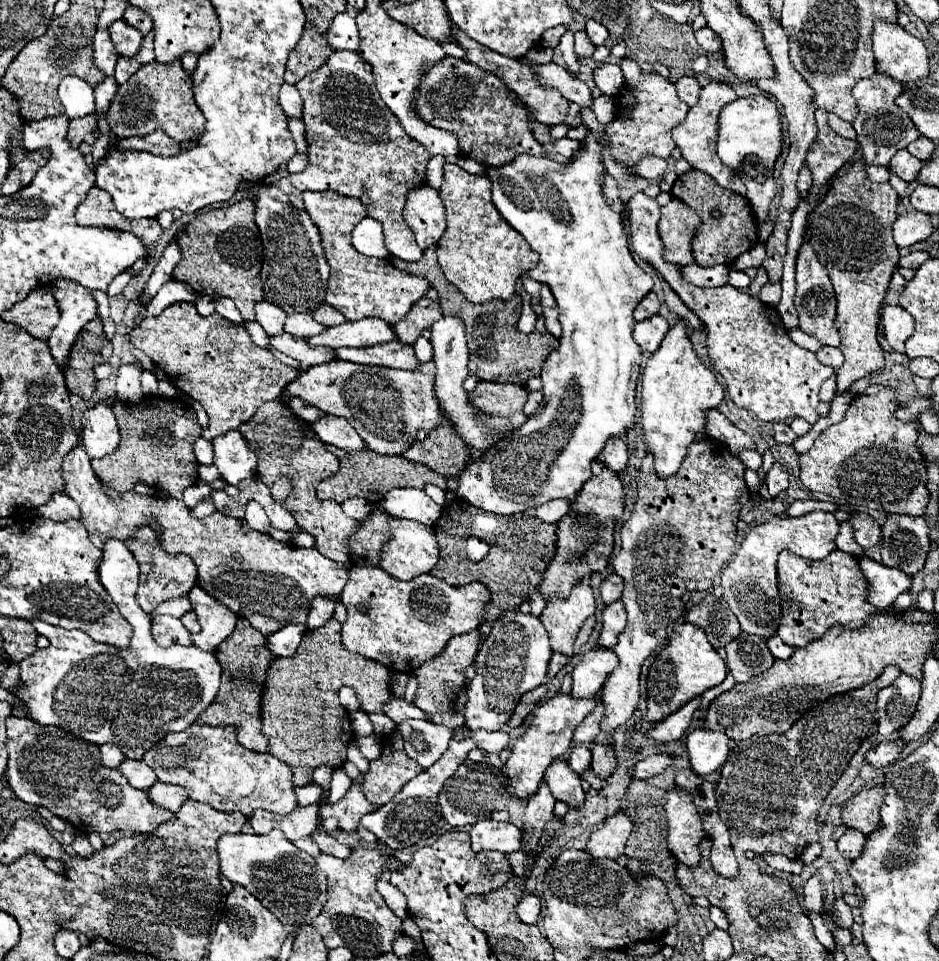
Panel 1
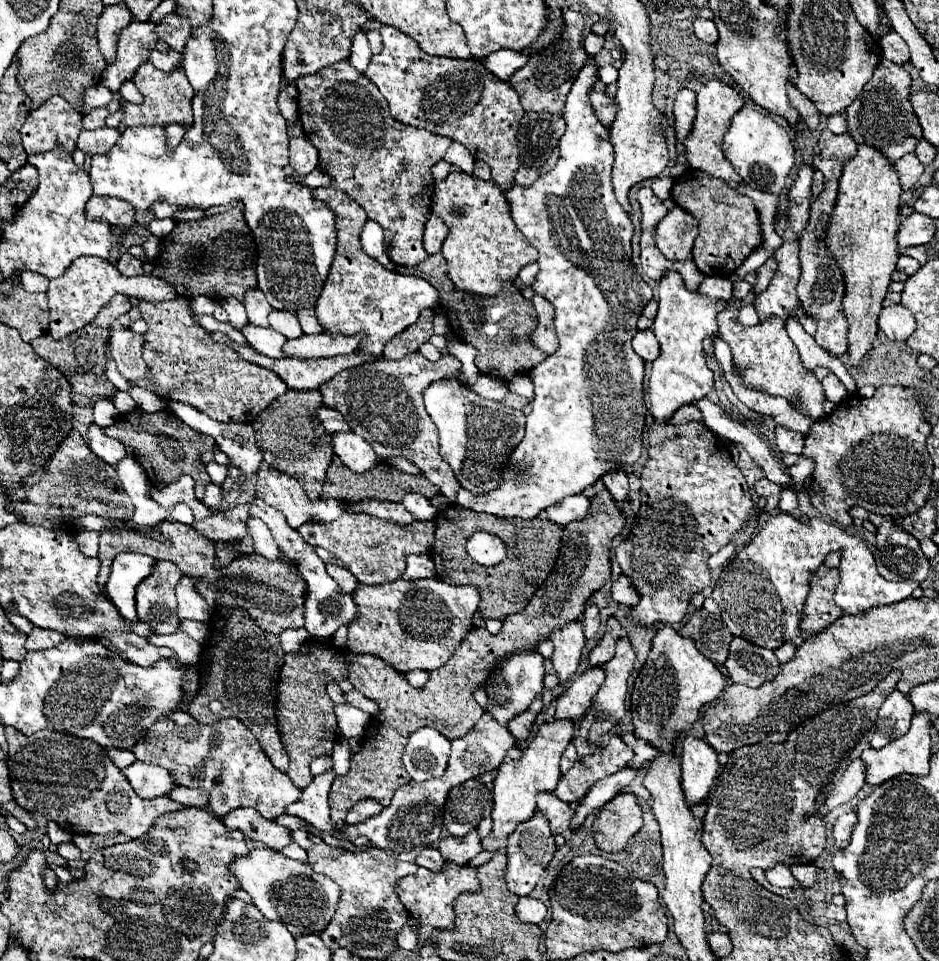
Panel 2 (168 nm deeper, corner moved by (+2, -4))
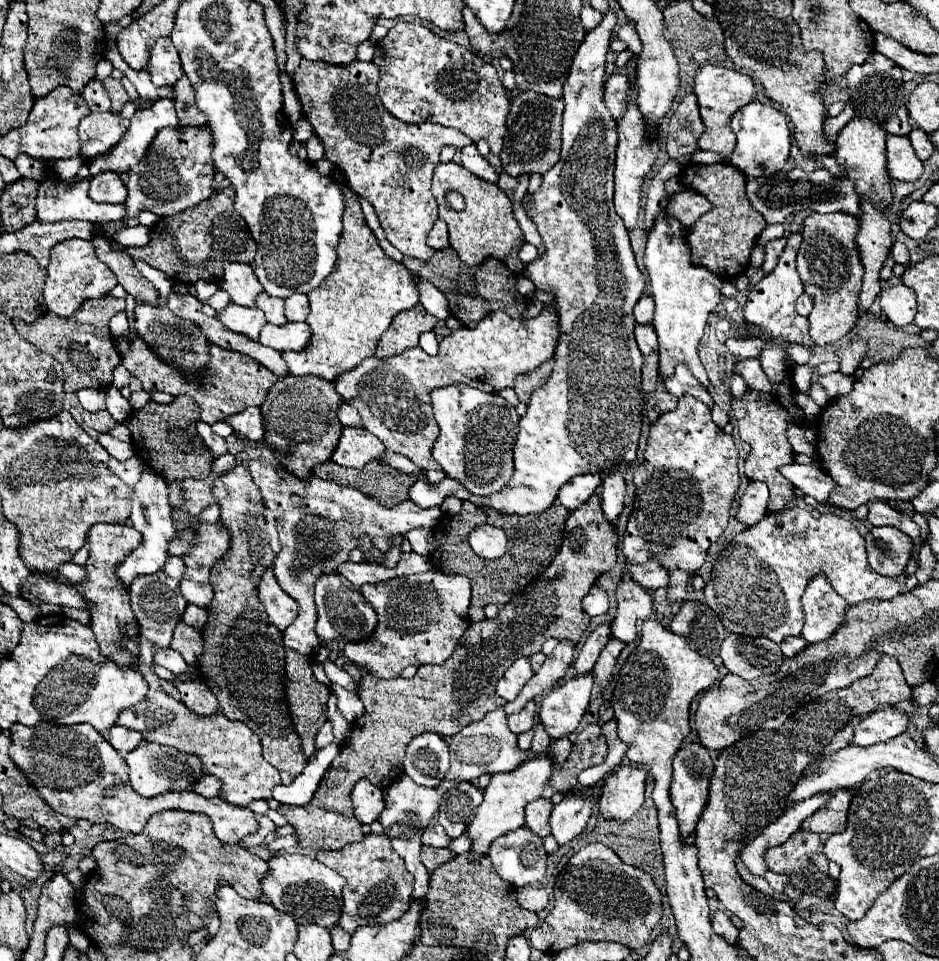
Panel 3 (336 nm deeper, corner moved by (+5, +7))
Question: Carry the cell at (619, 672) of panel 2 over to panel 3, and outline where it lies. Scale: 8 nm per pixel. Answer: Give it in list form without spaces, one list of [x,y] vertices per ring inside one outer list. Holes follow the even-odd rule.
[[[626,577],[616,585],[616,597],[618,609],[612,623],[612,635],[624,643],[632,643],[636,639],[638,621],[652,617],[652,591],[638,585],[632,577]]]

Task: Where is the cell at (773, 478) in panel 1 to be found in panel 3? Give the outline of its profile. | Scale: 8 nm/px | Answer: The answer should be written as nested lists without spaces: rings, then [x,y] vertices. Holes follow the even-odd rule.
[[[752,481],[744,491],[744,495],[738,499],[738,509],[734,517],[746,527],[754,527],[768,513],[766,505],[768,505],[766,485]]]

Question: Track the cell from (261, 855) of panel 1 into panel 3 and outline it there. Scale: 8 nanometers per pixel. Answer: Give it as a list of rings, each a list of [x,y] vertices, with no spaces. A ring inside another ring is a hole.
[[[280,855],[270,857],[268,875],[262,879],[264,897],[282,913],[294,915],[298,925],[316,923],[326,929],[336,927],[342,913],[342,887],[346,885],[344,877],[320,861],[308,855]]]

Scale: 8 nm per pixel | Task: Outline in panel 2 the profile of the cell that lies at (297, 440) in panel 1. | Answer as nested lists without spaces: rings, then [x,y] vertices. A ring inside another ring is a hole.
[[[287,390],[251,422],[257,446],[263,452],[263,460],[269,466],[277,468],[279,472],[293,476],[301,484],[309,500],[319,498],[325,474],[333,460],[329,434],[323,430],[321,422],[315,416],[315,410],[319,406],[321,406],[321,394],[317,390],[307,390],[307,392]]]

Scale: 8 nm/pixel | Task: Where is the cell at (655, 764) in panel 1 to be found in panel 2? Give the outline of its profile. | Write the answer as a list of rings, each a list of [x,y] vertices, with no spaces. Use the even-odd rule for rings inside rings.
[[[623,768],[621,772],[617,772],[613,776],[607,776],[605,780],[599,780],[597,784],[593,784],[593,788],[581,800],[581,806],[579,806],[579,810],[575,812],[575,816],[571,820],[571,828],[577,828],[595,808],[603,806],[605,802],[613,800],[619,792],[623,792],[635,780],[635,776],[639,772],[641,770],[637,770],[637,768]]]

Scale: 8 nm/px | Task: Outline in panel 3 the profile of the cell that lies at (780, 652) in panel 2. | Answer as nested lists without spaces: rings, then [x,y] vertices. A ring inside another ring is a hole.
[[[788,637],[786,641],[780,643],[780,649],[786,657],[796,657],[800,651],[804,651],[806,641],[802,637]]]

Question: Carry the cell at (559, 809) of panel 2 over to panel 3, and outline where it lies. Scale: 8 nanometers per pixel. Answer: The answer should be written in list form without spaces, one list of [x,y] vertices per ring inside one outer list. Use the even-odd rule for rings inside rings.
[[[538,799],[538,801],[532,801],[530,805],[526,805],[526,827],[532,829],[534,835],[538,835],[538,837],[550,835],[548,819],[550,819],[552,807],[554,805],[546,799]]]

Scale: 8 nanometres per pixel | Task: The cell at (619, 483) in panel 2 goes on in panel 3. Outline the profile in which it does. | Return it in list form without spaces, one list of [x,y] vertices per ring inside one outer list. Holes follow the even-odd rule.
[[[618,471],[604,477],[602,493],[600,493],[600,505],[602,505],[606,521],[612,523],[612,525],[616,523],[618,515],[622,513],[624,493],[626,493],[626,485],[624,485],[624,479]]]

